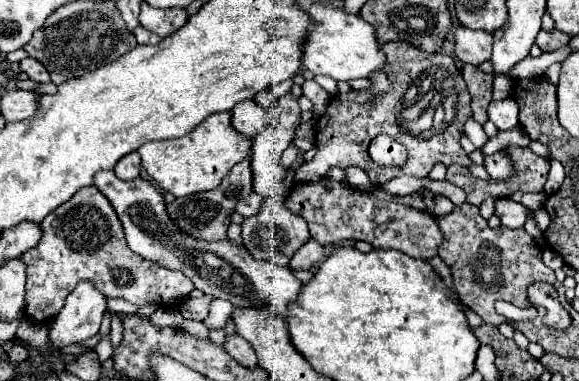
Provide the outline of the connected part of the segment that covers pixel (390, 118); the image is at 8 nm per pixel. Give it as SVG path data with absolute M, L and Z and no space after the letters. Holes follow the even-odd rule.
M386 42L382 52L386 54L386 64L370 76L372 84L368 90L350 90L328 102L326 112L316 122L316 156L294 170L296 184L320 180L332 166L358 166L374 184L384 184L400 174L426 178L436 162L442 162L444 166L470 164L460 146L462 126L472 116L470 94L454 60L440 52L428 54L408 42ZM370 96L376 98L372 104L366 104L366 98ZM426 110L432 110L434 116L424 116ZM378 134L388 134L408 148L408 160L404 166L388 170L372 162L368 156L368 144Z

